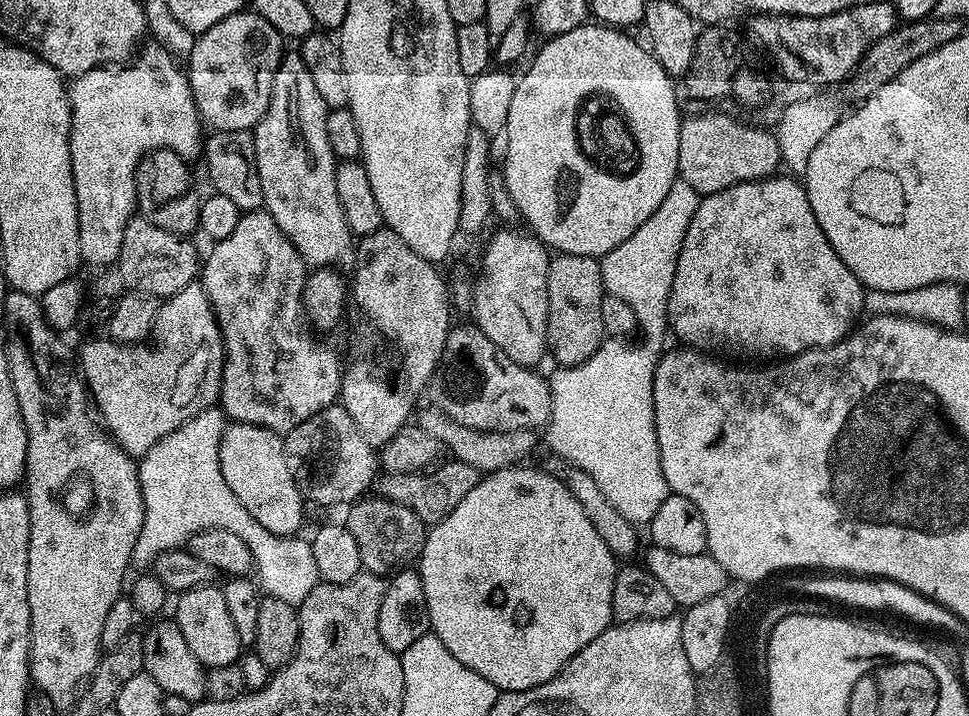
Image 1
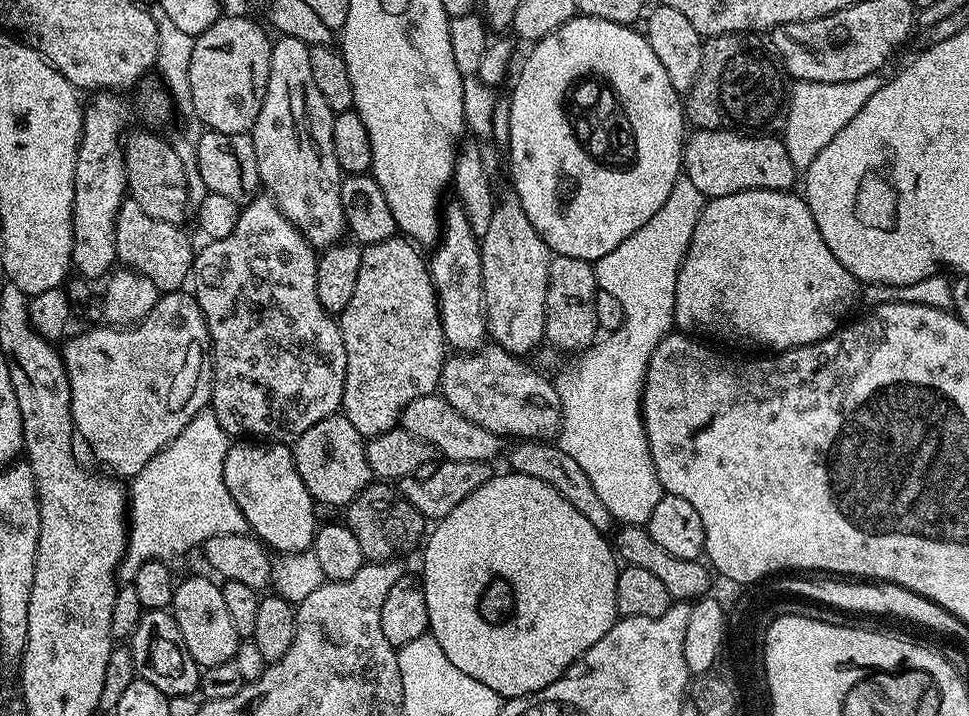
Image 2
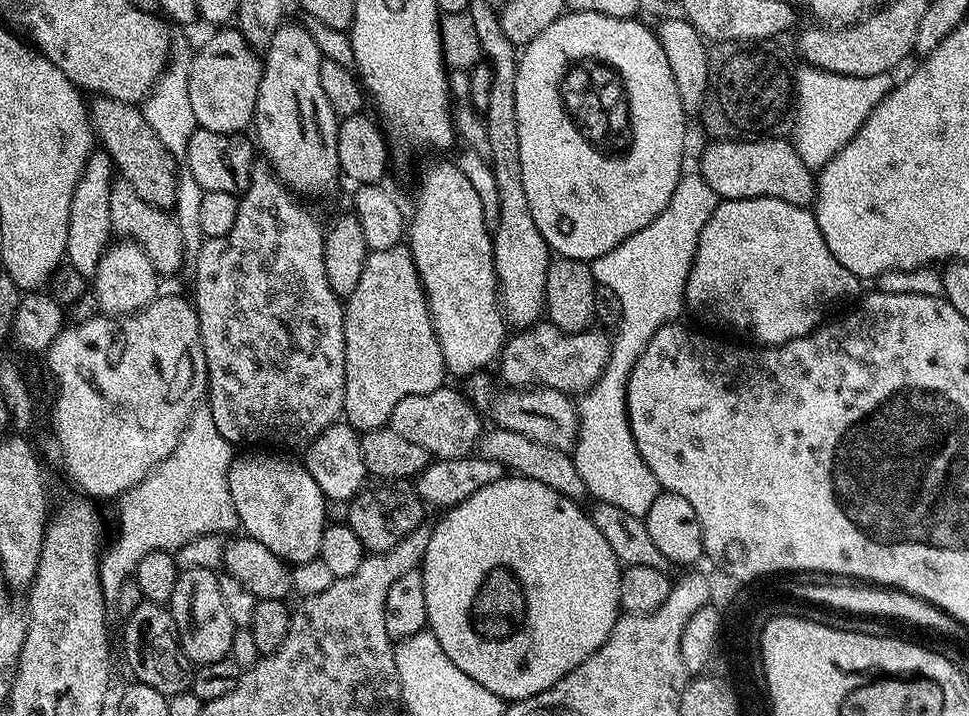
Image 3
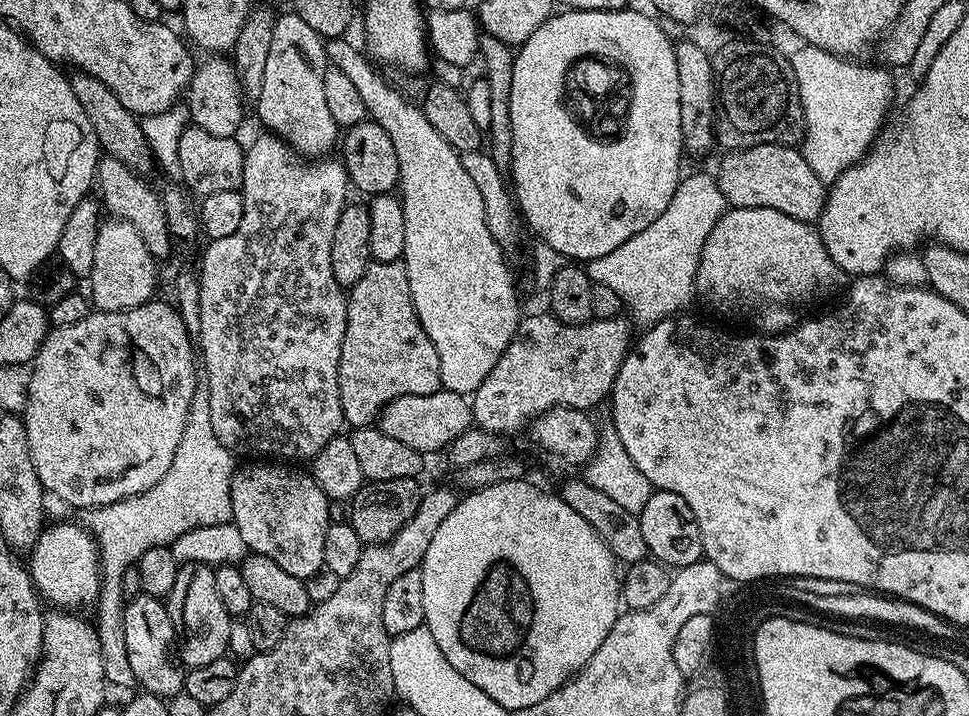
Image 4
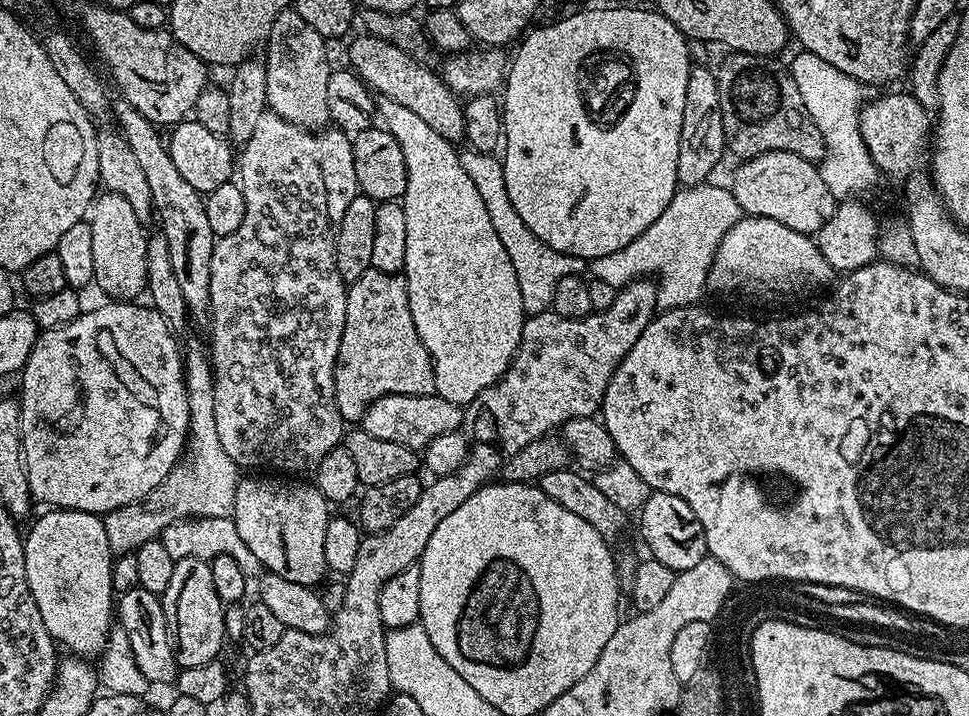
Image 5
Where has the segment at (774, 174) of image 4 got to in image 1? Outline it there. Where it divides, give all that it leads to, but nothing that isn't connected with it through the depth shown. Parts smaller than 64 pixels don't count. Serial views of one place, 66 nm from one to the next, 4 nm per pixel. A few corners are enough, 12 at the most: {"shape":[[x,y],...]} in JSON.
{"shape":[[727,112],[681,119],[678,176],[701,197],[765,180],[775,135]]}

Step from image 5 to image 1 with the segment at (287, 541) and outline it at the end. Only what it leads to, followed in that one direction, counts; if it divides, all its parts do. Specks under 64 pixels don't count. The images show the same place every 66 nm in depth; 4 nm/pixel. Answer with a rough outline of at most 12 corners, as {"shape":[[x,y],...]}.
{"shape":[[229,423],[218,462],[270,534],[301,530],[306,501],[279,432]]}

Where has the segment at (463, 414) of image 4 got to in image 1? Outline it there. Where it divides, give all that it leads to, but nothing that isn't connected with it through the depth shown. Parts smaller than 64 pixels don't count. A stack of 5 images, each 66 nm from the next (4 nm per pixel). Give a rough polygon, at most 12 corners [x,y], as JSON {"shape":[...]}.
{"shape":[[434,406],[418,423],[482,474],[523,465],[533,429],[483,432]]}

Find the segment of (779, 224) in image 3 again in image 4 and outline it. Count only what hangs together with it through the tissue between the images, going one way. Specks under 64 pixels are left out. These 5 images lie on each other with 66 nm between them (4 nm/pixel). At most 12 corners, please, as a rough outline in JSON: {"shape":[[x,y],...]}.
{"shape":[[729,207],[696,296],[753,329],[847,289],[809,221]]}

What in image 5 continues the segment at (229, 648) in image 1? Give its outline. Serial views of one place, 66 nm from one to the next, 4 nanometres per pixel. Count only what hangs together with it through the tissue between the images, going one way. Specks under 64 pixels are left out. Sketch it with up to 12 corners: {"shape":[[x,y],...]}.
{"shape":[[182,558],[162,593],[176,663],[226,645],[210,563]]}

